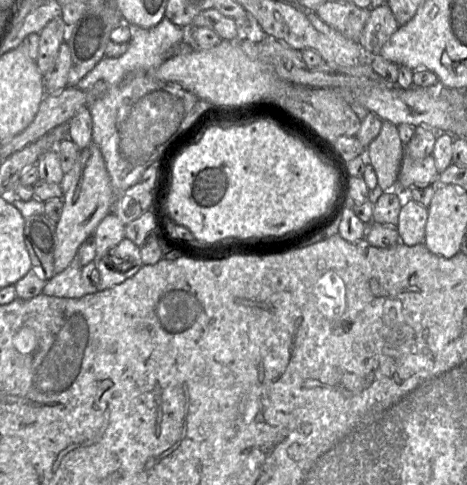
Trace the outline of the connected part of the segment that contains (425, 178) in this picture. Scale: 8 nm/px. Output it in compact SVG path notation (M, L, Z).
M404 145L404 156L398 173L397 189L399 191L407 192L412 187L438 185L439 174L432 156L422 160L413 159L405 153Z

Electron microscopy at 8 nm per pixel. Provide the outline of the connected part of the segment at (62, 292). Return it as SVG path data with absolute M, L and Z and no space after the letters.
M78 253L65 270L46 281L42 294L61 298L80 298L86 295Z

